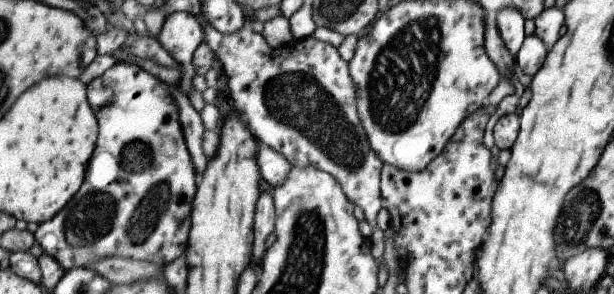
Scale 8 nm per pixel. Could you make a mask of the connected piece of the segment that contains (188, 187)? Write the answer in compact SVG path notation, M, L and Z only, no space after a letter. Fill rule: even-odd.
M116 65L104 77L96 77L85 85L88 104L90 104L92 112L96 116L98 122L98 140L96 140L96 150L92 152L92 158L88 162L86 168L86 176L76 194L66 203L66 206L59 213L56 213L50 220L40 223L35 232L34 238L42 248L45 255L50 255L64 272L74 267L86 267L95 261L108 257L124 257L134 259L135 261L146 261L158 266L164 266L172 260L176 260L184 248L186 248L186 236L188 236L188 228L190 228L190 206L192 206L192 198L194 198L195 170L192 166L190 155L188 154L183 132L179 123L177 106L173 98L169 94L169 85L156 79L146 72L141 72L139 68L131 66Z

